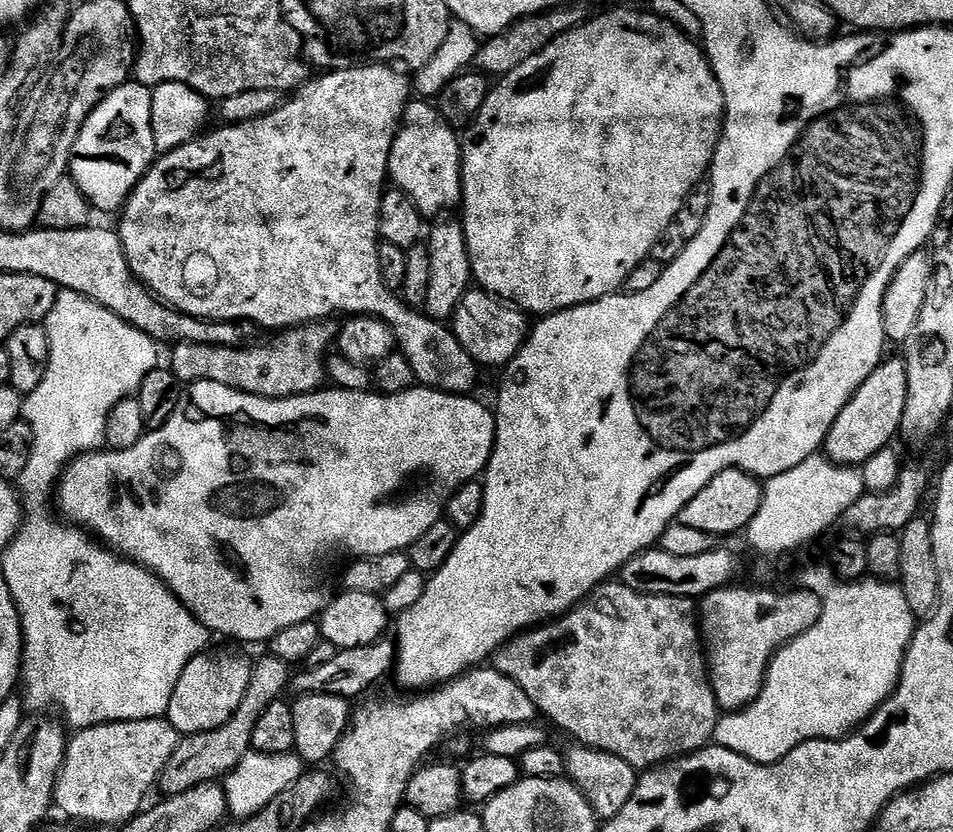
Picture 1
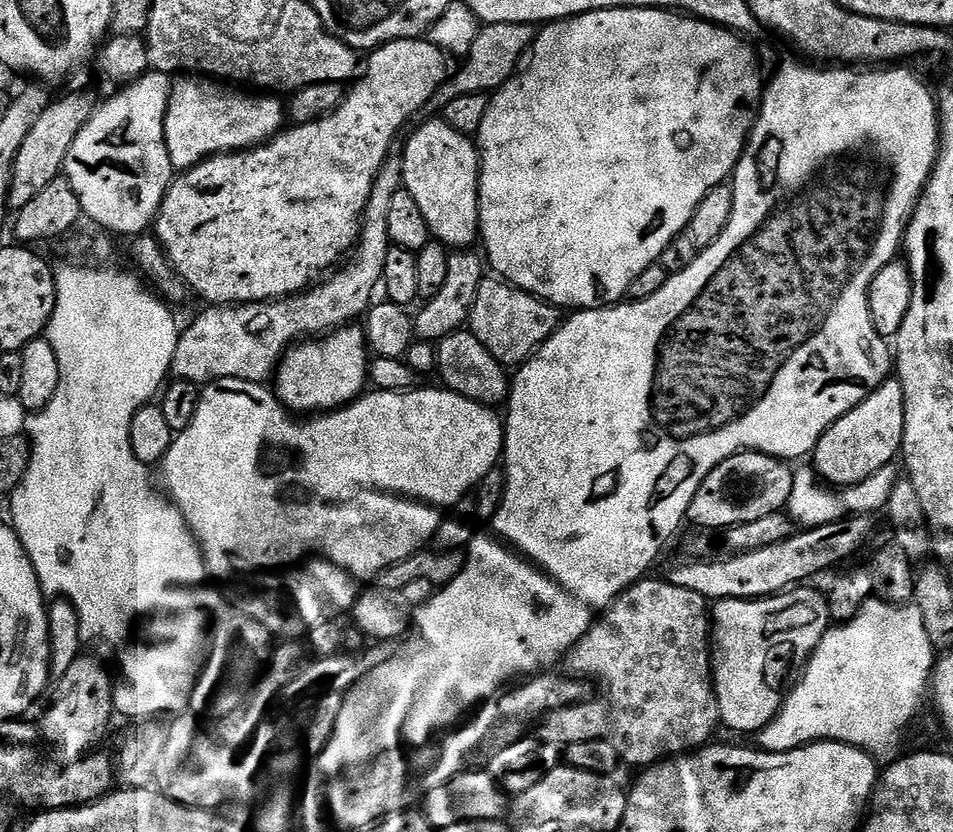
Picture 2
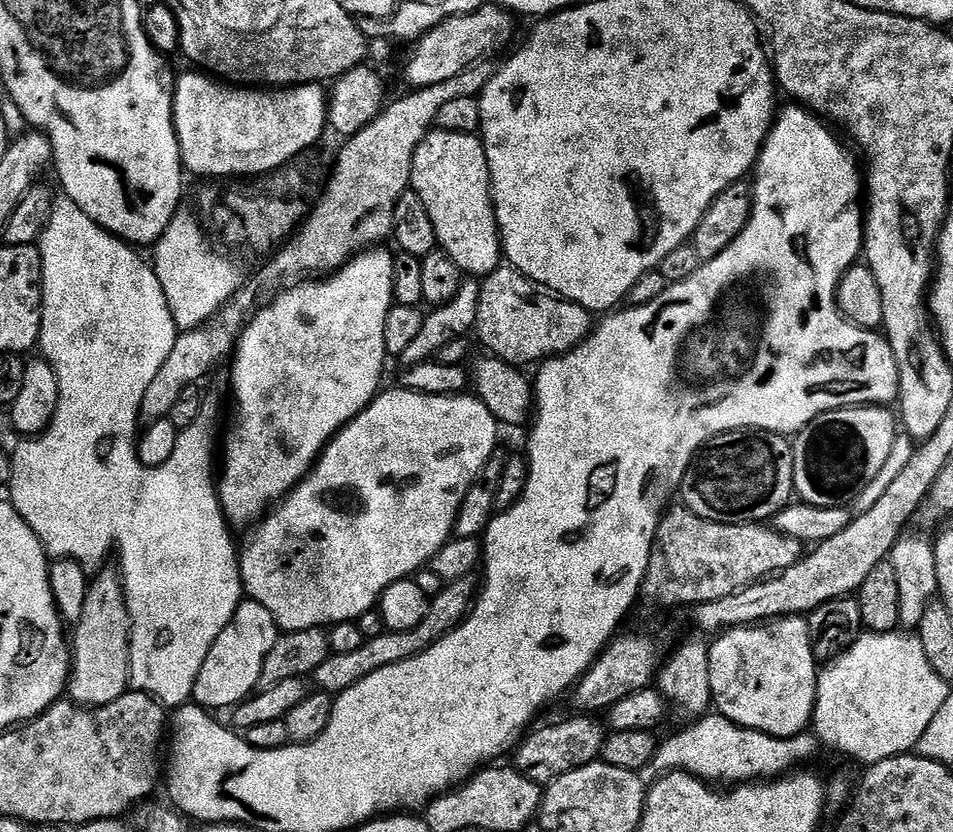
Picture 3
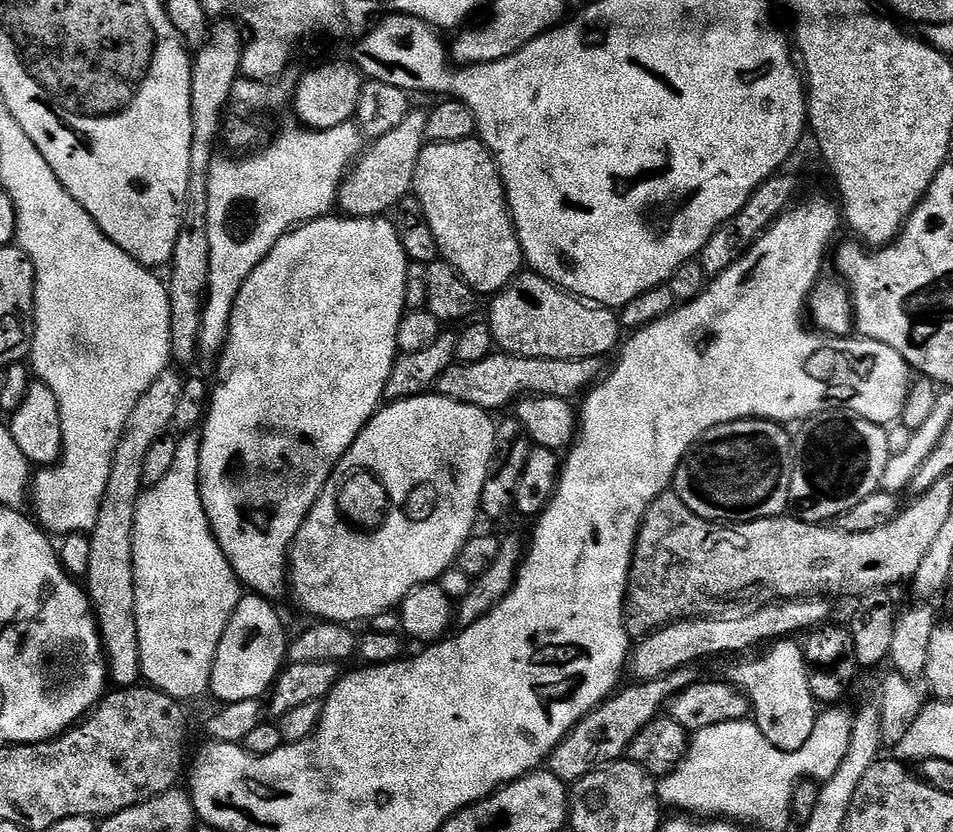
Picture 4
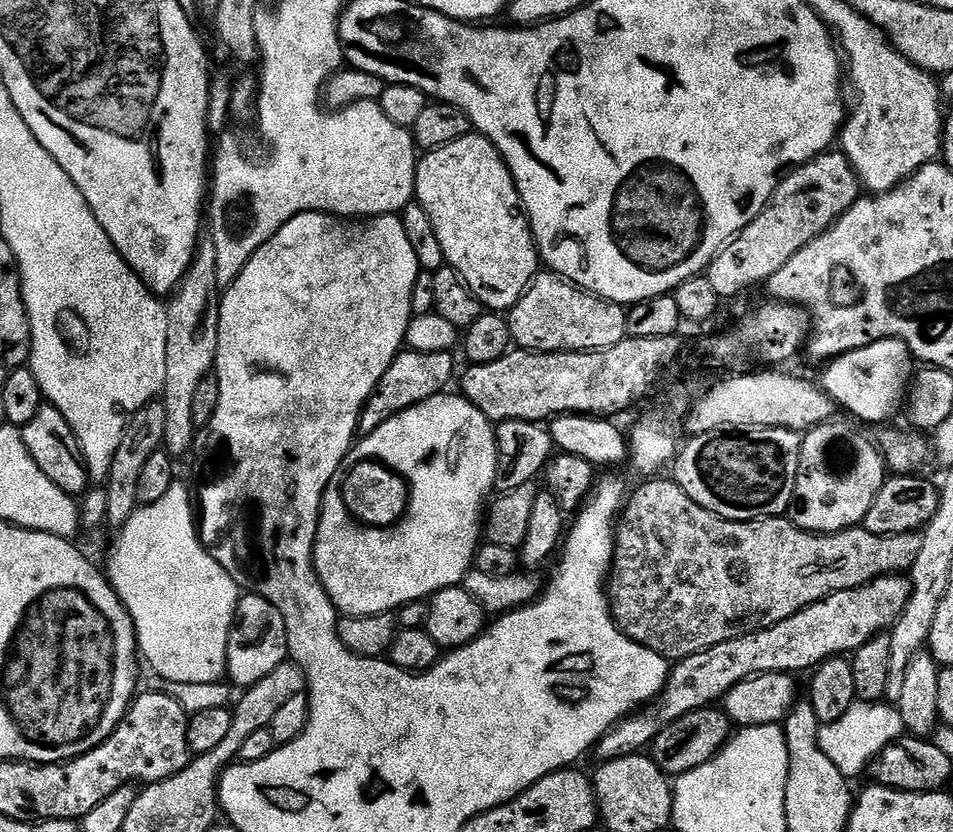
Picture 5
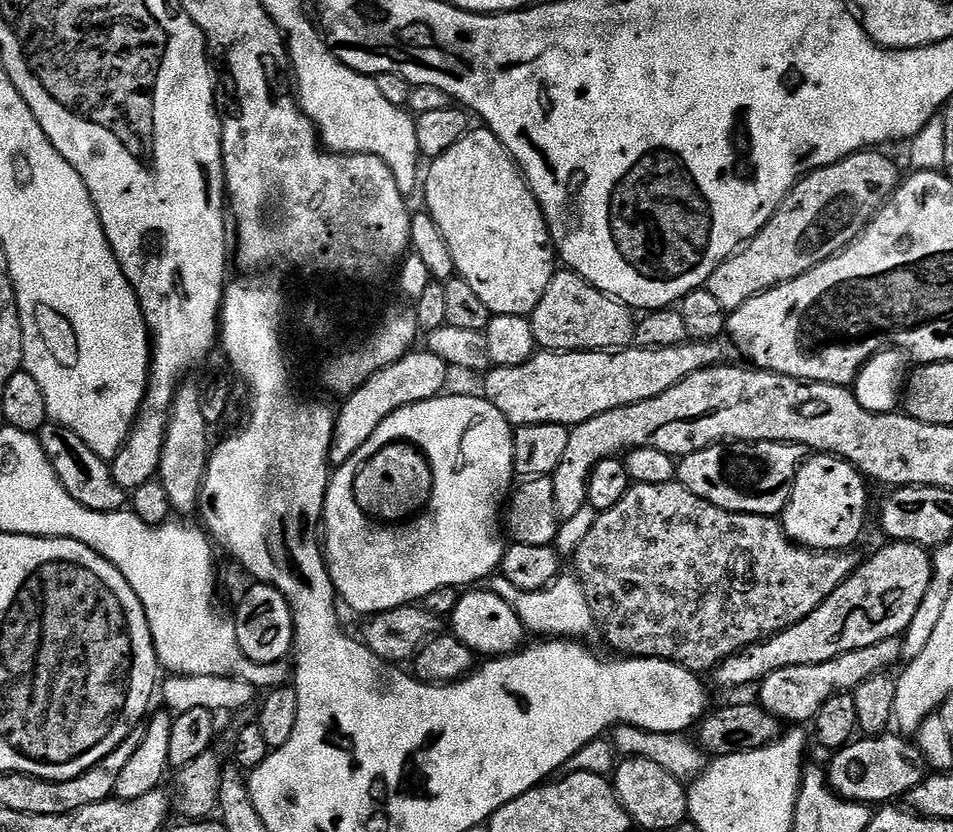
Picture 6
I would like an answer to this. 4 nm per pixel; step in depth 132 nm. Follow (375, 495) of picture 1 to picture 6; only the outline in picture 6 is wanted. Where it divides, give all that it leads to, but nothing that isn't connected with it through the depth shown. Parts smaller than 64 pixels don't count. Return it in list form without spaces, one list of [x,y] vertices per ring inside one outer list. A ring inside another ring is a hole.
[[[441,394],[432,400],[418,402],[414,406],[402,406],[402,410],[394,410],[394,414],[390,414],[390,418],[386,418],[382,422],[382,426],[378,426],[378,430],[374,430],[374,435],[356,451],[354,458],[350,458],[350,462],[346,462],[343,466],[331,473],[328,481],[328,489],[326,490],[326,498],[324,499],[322,548],[326,553],[328,573],[332,575],[332,584],[336,587],[337,597],[343,603],[345,600],[356,612],[368,612],[367,614],[385,612],[386,610],[394,610],[395,608],[412,606],[417,602],[423,602],[430,594],[434,594],[434,590],[442,590],[443,588],[460,590],[465,586],[476,586],[479,585],[476,584],[479,580],[486,579],[491,572],[495,573],[500,567],[506,547],[506,540],[502,535],[502,509],[505,507],[506,501],[513,491],[514,483],[512,484],[512,480],[514,481],[514,477],[516,476],[516,471],[514,470],[514,438],[512,437],[514,428],[489,400],[484,399],[483,395],[448,395]],[[394,442],[412,444],[424,453],[425,458],[428,459],[429,466],[432,468],[432,496],[428,500],[427,509],[407,522],[377,522],[373,517],[367,516],[358,506],[356,495],[354,494],[354,482],[356,481],[356,476],[360,473],[360,467],[378,450],[382,450]]]

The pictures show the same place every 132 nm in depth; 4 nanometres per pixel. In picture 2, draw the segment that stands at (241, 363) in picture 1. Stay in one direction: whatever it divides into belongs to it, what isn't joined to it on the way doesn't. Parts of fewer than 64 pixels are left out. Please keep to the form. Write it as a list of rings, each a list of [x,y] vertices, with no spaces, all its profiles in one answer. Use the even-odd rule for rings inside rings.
[[[389,158],[380,168],[370,190],[370,198],[360,221],[359,241],[351,255],[331,275],[313,283],[303,292],[283,296],[281,300],[205,307],[205,312],[188,329],[185,327],[181,331],[180,341],[172,355],[171,375],[197,386],[222,378],[264,384],[267,376],[269,379],[273,375],[278,357],[293,342],[301,338],[316,338],[359,321],[373,303],[372,295],[381,287],[382,269],[390,247],[386,217],[390,211],[390,201],[401,190],[401,161]]]

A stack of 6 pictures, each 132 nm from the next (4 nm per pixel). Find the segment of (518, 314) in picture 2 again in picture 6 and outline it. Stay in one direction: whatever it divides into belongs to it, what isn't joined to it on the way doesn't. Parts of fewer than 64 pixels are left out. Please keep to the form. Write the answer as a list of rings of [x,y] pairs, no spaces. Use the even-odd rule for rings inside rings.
[[[571,270],[557,271],[542,302],[531,314],[537,345],[549,352],[610,352],[629,347],[634,340],[633,313],[605,292],[599,292]]]

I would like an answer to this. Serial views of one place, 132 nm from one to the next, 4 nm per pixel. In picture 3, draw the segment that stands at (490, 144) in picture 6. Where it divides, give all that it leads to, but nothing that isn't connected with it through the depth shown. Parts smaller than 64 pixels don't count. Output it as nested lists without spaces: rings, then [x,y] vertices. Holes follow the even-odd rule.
[[[429,131],[421,144],[416,145],[410,188],[422,198],[422,206],[426,206],[430,222],[434,222],[437,245],[460,267],[461,273],[483,278],[501,267],[502,249],[492,205],[492,179],[484,141],[479,135]]]

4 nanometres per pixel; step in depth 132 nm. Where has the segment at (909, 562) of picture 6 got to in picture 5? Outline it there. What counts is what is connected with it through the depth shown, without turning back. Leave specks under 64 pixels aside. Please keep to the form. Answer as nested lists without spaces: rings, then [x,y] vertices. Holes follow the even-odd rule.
[[[907,575],[879,576],[869,584],[831,592],[824,600],[814,602],[798,614],[778,622],[778,626],[718,642],[718,646],[710,646],[698,654],[690,654],[690,658],[675,661],[663,692],[643,710],[619,720],[596,743],[594,756],[597,756],[597,761],[603,762],[643,753],[667,724],[694,710],[723,701],[730,689],[738,686],[738,682],[746,682],[751,676],[771,672],[807,673],[834,656],[857,652],[863,644],[891,629],[906,610],[906,602],[910,602],[911,597],[912,582]]]

